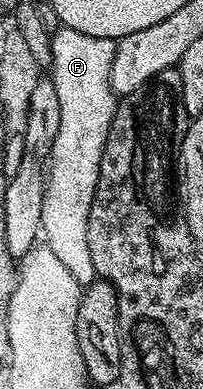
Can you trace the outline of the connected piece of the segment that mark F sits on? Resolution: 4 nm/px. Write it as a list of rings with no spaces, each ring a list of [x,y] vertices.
[[[61,27],[52,34],[53,51],[51,78],[55,92],[59,95],[60,124],[55,137],[53,151],[48,159],[45,198],[43,199],[41,233],[44,244],[63,262],[63,267],[81,286],[90,285],[97,279],[91,258],[91,247],[87,247],[87,219],[99,179],[99,163],[103,155],[105,140],[111,127],[111,119],[117,110],[118,98],[111,87],[111,67],[115,63],[117,41],[111,37],[83,35],[83,31]]]

